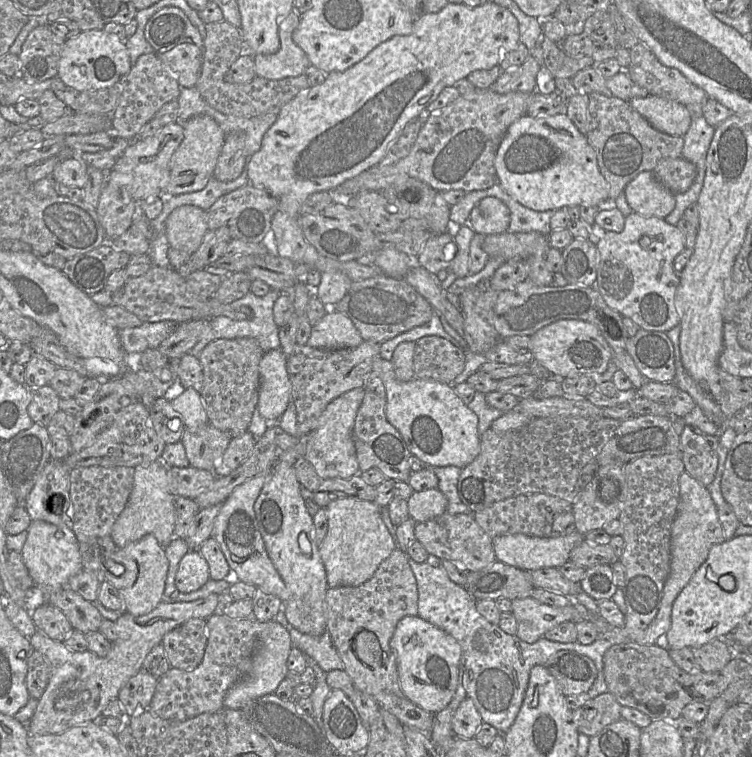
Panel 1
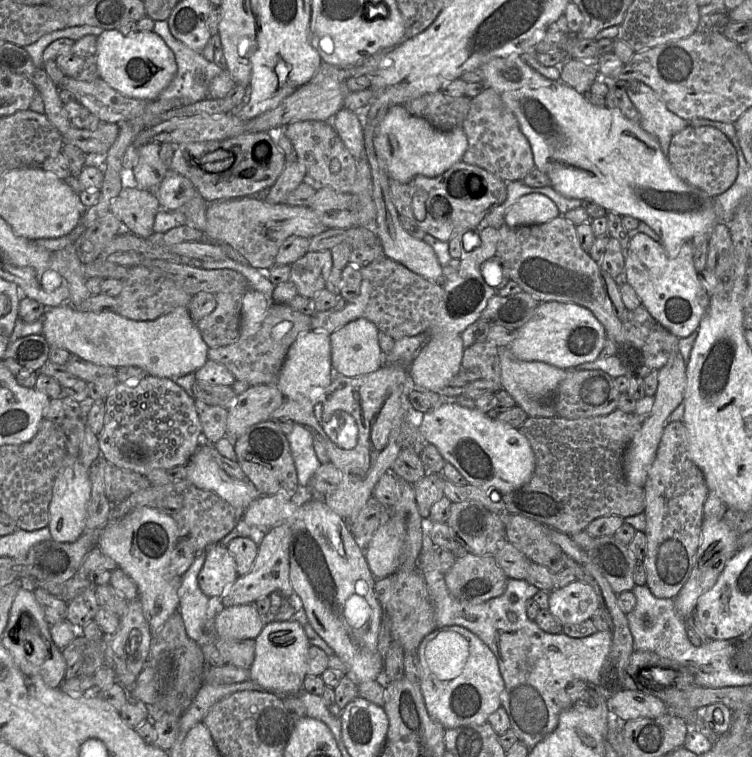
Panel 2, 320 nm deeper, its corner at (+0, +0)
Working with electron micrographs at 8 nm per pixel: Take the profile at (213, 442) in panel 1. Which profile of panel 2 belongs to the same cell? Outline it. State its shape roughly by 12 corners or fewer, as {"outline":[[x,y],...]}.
{"outline":[[276,384],[249,387],[227,409],[234,444],[285,401]]}

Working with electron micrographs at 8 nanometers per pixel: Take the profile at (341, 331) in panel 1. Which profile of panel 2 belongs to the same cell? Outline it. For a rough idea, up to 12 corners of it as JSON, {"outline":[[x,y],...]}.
{"outline":[[359,318],[330,334],[333,369],[384,365],[378,328]]}

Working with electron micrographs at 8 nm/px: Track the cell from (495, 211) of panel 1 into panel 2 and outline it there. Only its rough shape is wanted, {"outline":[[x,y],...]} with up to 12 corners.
{"outline":[[521,196],[507,211],[509,227],[542,224],[560,215],[547,196]]}

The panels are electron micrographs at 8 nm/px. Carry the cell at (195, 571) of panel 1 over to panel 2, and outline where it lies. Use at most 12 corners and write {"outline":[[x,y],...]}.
{"outline":[[210,546],[198,574],[202,593],[220,598],[238,578],[225,546]]}

